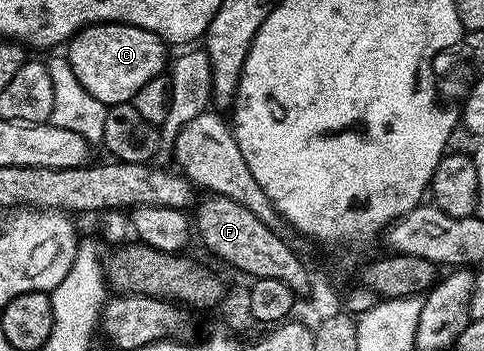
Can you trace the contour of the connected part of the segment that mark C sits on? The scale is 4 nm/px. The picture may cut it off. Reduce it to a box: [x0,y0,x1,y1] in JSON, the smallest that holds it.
[65,23,169,107]

